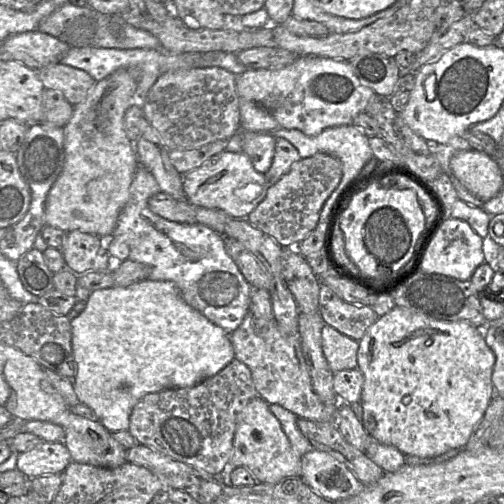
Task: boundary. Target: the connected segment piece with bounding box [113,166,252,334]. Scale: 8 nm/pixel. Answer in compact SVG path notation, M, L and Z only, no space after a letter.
M139 166L129 188L129 199L118 216L113 235L125 238L125 242L130 247L128 259L150 267L151 271L147 279L174 282L182 298L189 306L200 312L215 325L221 327L227 334L230 334L238 328L249 311L252 287L227 254L224 236L203 224L178 223L165 219L149 209L149 198L160 191L160 186L153 174L145 167Z

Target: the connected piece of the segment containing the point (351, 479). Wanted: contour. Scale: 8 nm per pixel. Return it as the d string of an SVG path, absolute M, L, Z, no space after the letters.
M315 448L301 457L301 478L312 490L330 501L353 497L364 488L345 464Z

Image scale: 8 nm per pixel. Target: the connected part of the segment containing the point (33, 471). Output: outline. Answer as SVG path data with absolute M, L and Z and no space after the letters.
M42 441L33 449L18 454L16 470L33 479L61 474L71 461L71 455L63 442Z

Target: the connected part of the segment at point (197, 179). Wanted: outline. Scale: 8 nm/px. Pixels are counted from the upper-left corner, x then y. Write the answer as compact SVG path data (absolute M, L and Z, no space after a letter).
M222 151L183 176L183 190L188 201L205 208L222 210L231 218L246 219L265 198L268 188L264 174L254 169L244 152Z

